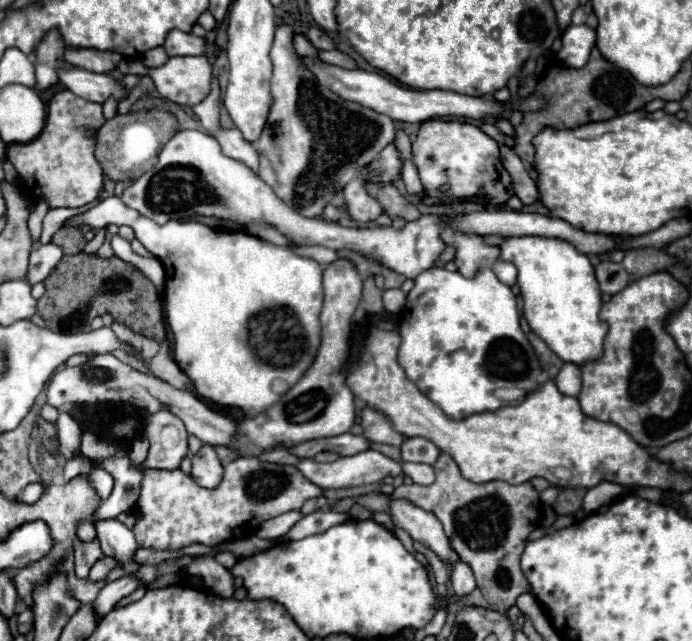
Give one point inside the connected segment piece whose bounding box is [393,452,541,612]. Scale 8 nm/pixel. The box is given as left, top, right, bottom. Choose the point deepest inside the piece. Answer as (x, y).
(487, 524)

